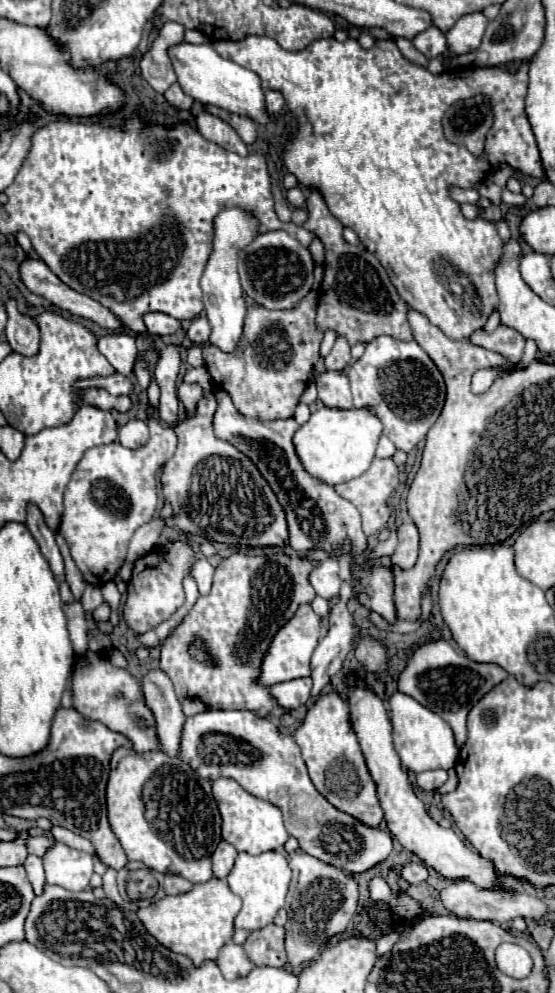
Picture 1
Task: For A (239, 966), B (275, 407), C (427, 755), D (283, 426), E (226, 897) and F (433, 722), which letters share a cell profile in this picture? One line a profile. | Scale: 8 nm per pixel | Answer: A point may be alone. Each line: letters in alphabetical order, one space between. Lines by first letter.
A
B
C F
D
E

